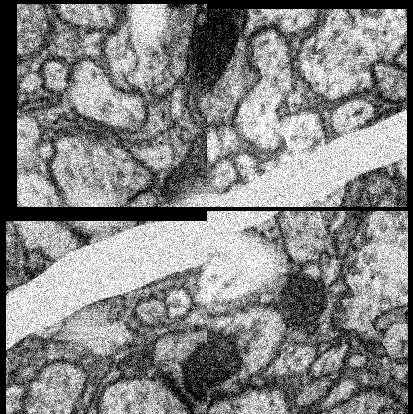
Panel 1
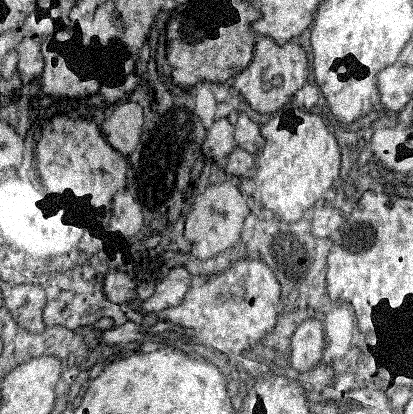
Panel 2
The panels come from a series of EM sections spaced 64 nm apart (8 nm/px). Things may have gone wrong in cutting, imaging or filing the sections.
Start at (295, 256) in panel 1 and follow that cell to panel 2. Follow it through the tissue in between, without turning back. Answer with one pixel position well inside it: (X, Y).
(301, 154)

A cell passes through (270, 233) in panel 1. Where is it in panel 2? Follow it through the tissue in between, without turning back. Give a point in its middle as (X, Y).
(243, 164)

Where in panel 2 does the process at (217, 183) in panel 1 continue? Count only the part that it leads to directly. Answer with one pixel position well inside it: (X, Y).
(221, 141)

